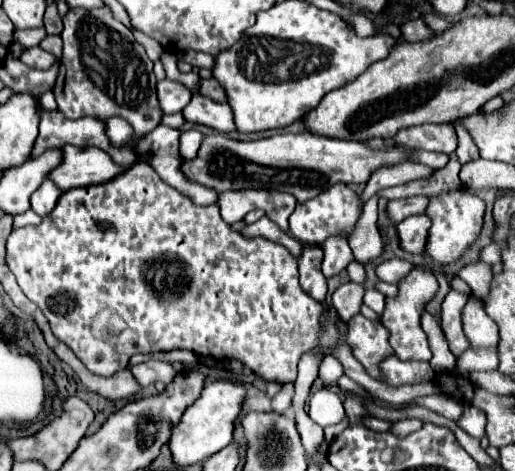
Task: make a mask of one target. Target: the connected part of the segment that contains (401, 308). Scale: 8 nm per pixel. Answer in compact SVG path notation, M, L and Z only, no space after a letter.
M414 266L398 284L398 294L394 298L386 298L386 308L384 312L380 314L380 322L382 326L390 332L390 346L394 350L394 354L400 358L400 360L430 360L432 358L432 352L428 348L428 340L426 340L426 334L420 326L420 318L424 314L424 308L426 304L436 296L438 292L438 280L432 272L428 272L426 268L422 266Z

